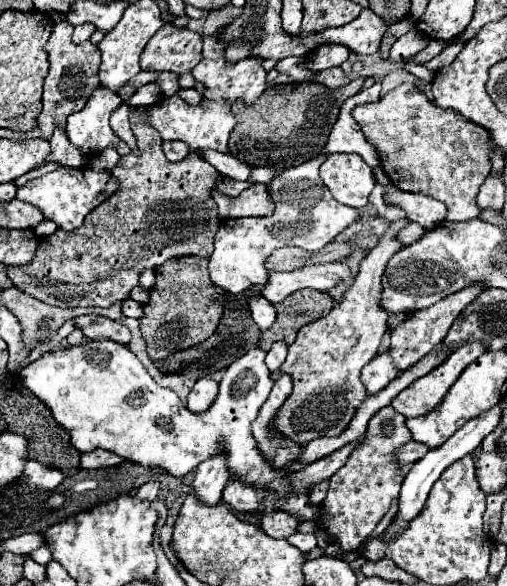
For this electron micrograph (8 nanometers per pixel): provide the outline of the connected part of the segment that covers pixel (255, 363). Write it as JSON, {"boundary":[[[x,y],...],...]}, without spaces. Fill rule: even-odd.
{"boundary":[[[88,340],[88,344],[80,344],[74,348],[62,348],[58,352],[46,352],[42,354],[32,366],[26,366],[22,372],[22,382],[24,386],[34,392],[54,414],[56,422],[64,426],[70,432],[72,446],[78,452],[88,452],[94,448],[104,448],[110,450],[130,462],[136,462],[140,466],[158,466],[164,472],[168,472],[174,478],[184,478],[188,472],[198,468],[204,460],[212,456],[224,456],[226,458],[226,468],[232,474],[232,478],[238,478],[246,486],[252,486],[256,490],[264,492],[274,492],[278,496],[278,502],[274,504],[278,510],[288,512],[294,516],[298,522],[314,522],[316,526],[322,520],[320,506],[312,504],[308,500],[308,492],[298,492],[294,496],[284,498],[290,494],[290,474],[294,472],[292,466],[284,468],[274,468],[270,460],[264,458],[264,454],[258,450],[258,444],[252,436],[252,422],[256,420],[262,404],[266,402],[270,390],[272,390],[272,380],[270,380],[270,370],[264,364],[264,352],[260,348],[254,348],[246,352],[242,358],[238,358],[234,364],[228,366],[224,378],[220,380],[220,392],[210,404],[208,410],[200,414],[192,414],[176,396],[172,390],[160,388],[150,374],[144,370],[142,362],[126,348],[108,340]]]}

